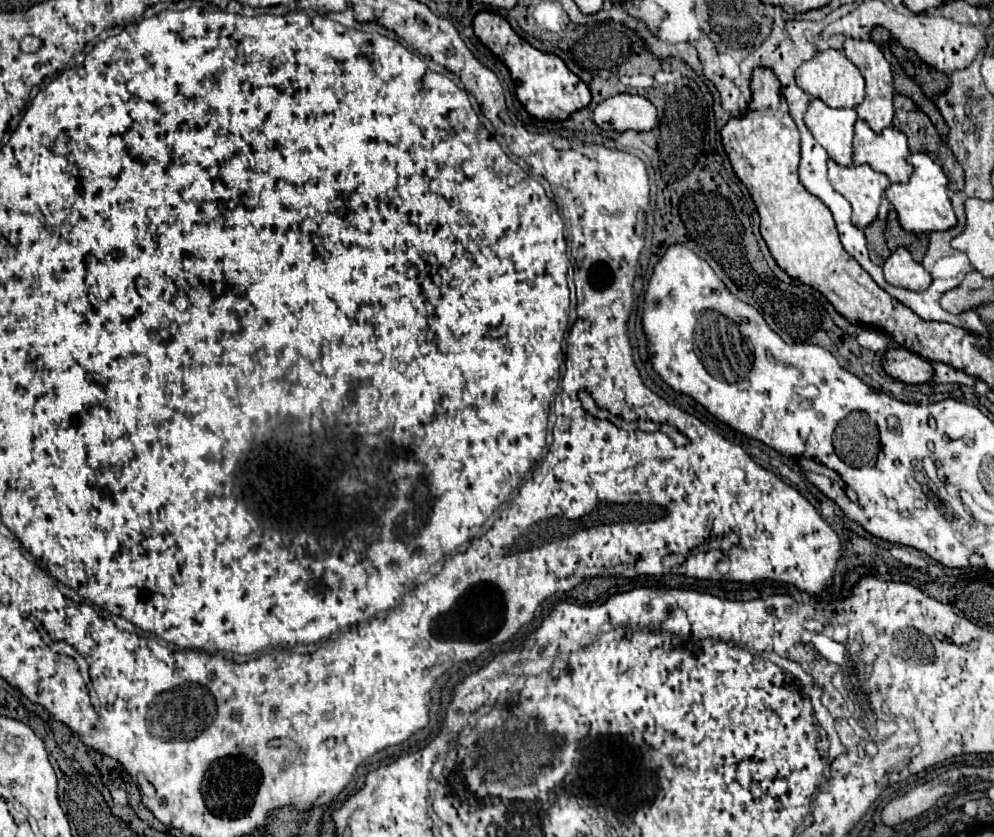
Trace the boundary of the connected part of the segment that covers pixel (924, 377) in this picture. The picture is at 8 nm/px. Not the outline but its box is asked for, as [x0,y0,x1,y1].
[882,348,932,384]

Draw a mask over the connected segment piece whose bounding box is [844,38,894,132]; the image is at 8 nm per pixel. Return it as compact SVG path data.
M848 38L844 42L844 54L846 58L860 70L860 74L864 76L866 80L866 96L864 96L864 102L856 108L858 112L858 118L868 122L868 126L874 130L874 132L882 132L884 128L888 128L892 124L892 118L894 118L894 106L892 106L892 96L894 96L894 86L892 86L892 72L890 72L890 64L886 62L886 58L882 56L878 44L870 42L870 40L854 40L854 38Z

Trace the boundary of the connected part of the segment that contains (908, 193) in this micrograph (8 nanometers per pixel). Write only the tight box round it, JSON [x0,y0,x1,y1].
[886,154,956,234]

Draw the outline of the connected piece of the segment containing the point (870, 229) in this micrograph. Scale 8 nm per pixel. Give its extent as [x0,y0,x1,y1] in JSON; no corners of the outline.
[864,220,890,266]

